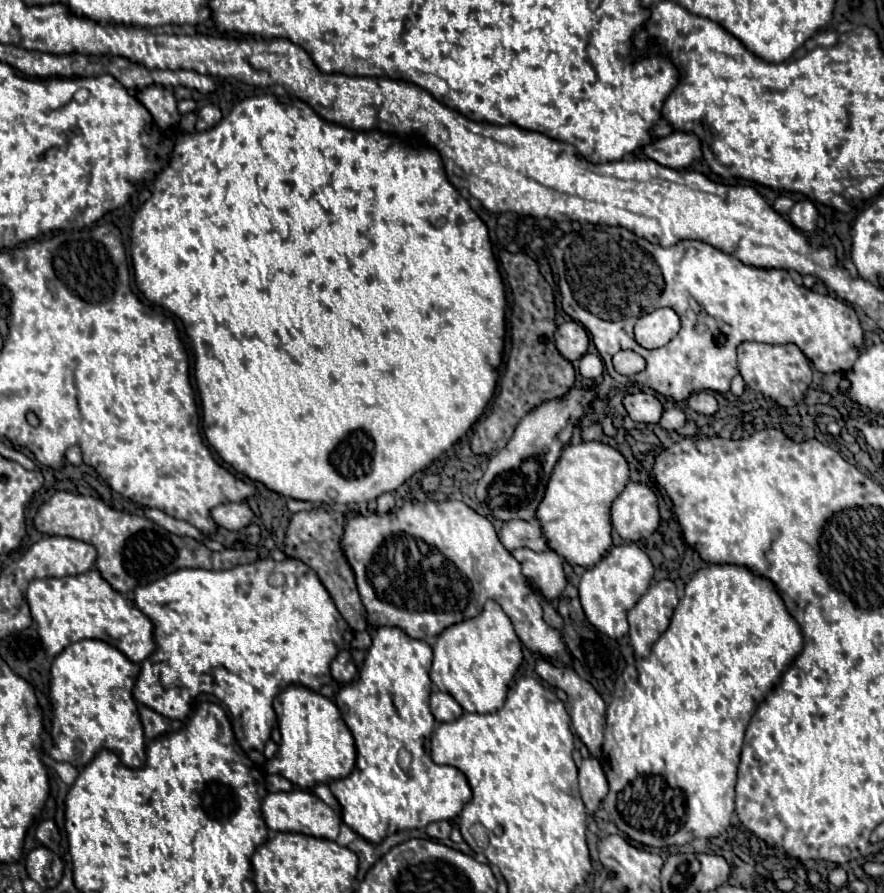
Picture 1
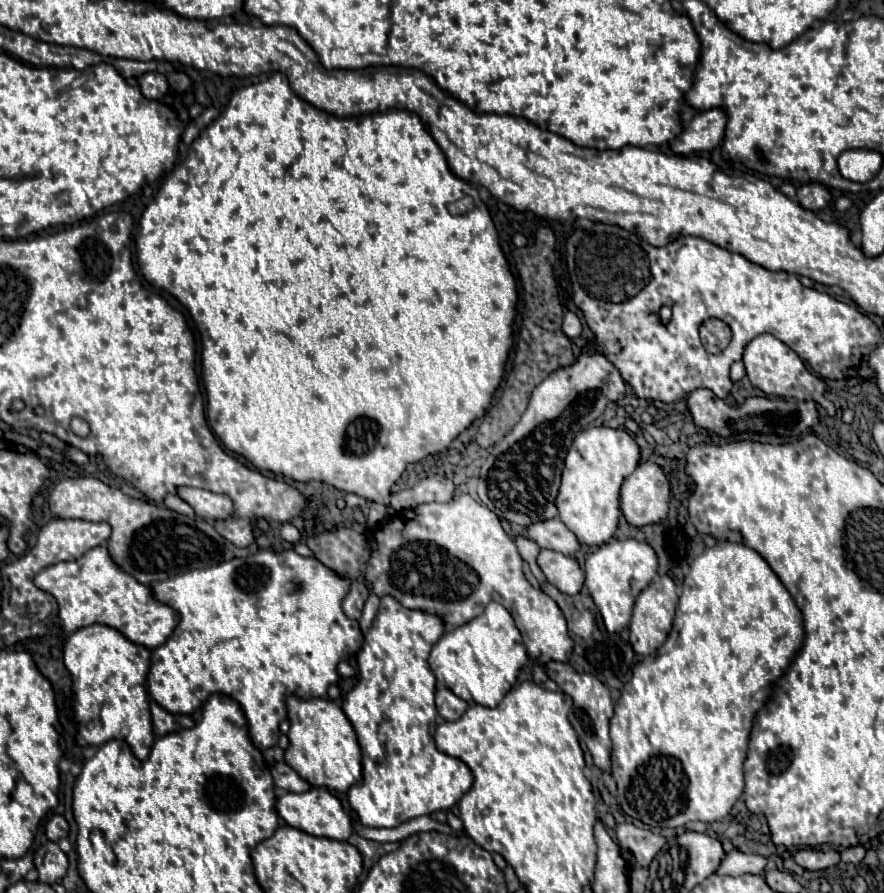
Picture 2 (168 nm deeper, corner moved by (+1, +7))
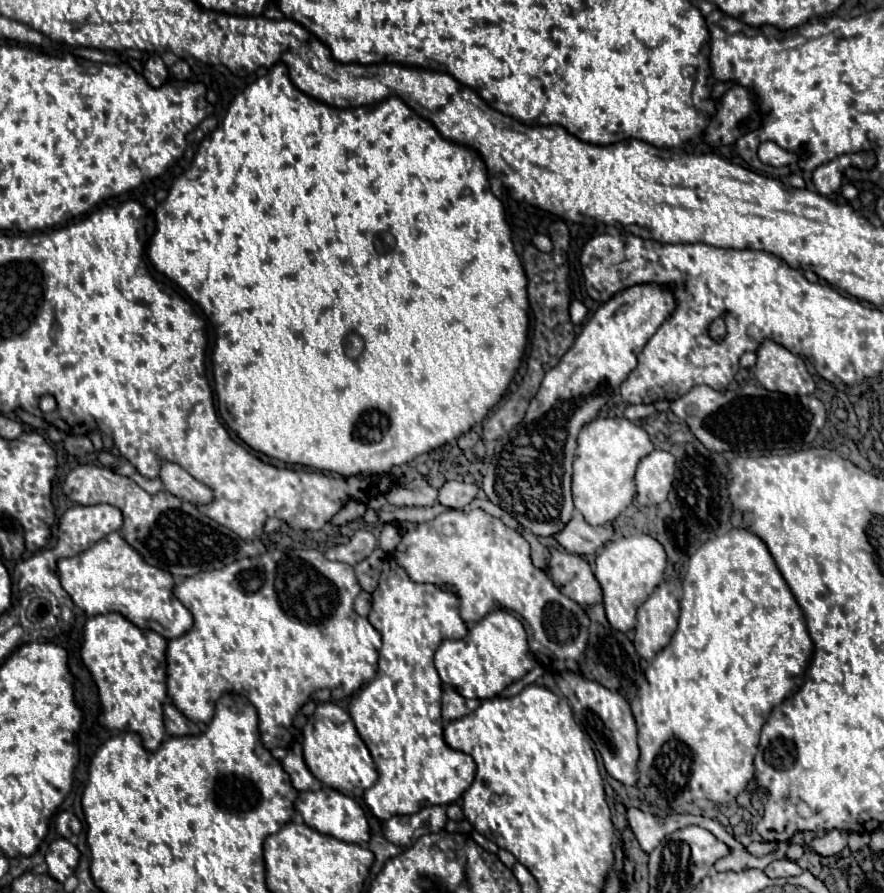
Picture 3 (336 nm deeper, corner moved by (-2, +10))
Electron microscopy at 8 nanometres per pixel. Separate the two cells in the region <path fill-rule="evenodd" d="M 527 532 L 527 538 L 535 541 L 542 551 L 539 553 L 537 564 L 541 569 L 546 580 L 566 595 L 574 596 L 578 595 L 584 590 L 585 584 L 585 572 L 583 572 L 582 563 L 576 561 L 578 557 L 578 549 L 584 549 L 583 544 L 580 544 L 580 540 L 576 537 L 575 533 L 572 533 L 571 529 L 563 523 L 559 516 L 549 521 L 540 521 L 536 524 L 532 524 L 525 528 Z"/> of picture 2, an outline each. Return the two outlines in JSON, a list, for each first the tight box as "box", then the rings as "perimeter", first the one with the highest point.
[{"box":[525,516,584,556],"perimeter":[[[559,516],[549,521],[540,521],[525,528],[527,538],[535,541],[543,549],[551,549],[566,556],[576,556],[578,549],[584,549],[583,544],[563,523]]]},{"box":[537,549,585,595],"perimeter":[[[551,549],[539,553],[537,564],[546,580],[566,595],[578,595],[584,590],[585,572],[576,556],[566,556]]]}]

